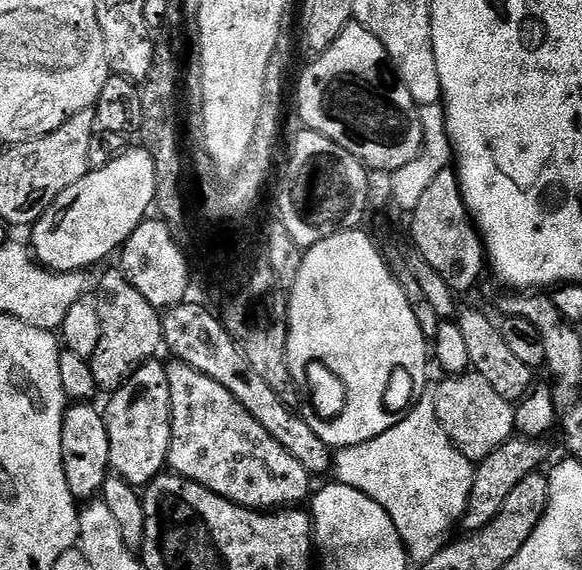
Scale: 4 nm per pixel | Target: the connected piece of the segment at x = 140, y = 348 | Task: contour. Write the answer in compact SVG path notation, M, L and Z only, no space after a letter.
M119 271L105 273L101 282L96 282L95 296L99 303L99 347L95 347L95 355L89 366L95 377L95 383L102 394L112 395L143 363L154 360L157 352L162 352L161 313L127 283L127 279Z

